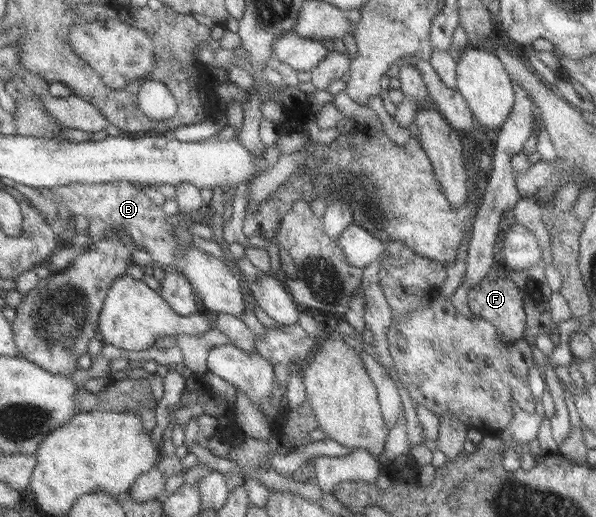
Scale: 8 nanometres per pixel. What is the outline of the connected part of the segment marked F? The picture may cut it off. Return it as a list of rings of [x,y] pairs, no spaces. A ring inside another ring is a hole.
[[[483,276],[475,286],[466,293],[466,305],[472,317],[491,323],[498,334],[499,341],[510,344],[523,337],[525,332],[525,314],[521,294],[515,284],[507,276]]]

